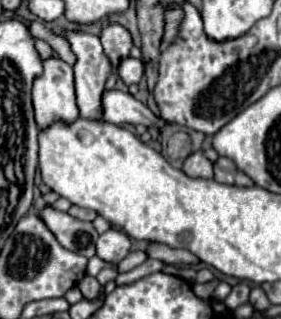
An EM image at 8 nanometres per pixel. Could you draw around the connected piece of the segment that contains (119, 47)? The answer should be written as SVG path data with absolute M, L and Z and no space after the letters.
M112 24L112 26L106 26L104 30L102 30L102 36L100 36L100 40L102 40L102 46L104 46L104 50L106 50L106 56L110 58L110 62L112 62L112 78L108 80L108 88L114 88L114 84L116 84L116 80L118 80L118 74L116 74L116 68L118 68L118 64L128 56L128 52L130 52L130 48L132 48L132 38L130 38L130 32L126 30L126 28L122 28L120 24Z

